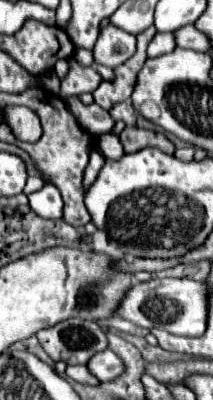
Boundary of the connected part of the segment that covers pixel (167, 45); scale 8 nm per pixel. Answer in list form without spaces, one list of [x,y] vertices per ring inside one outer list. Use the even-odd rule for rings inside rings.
[[[156,34],[152,38],[152,42],[148,44],[148,56],[150,58],[156,58],[156,56],[162,56],[166,52],[172,52],[176,48],[176,40],[174,40],[174,34]]]

